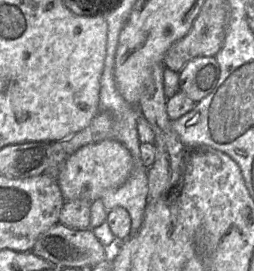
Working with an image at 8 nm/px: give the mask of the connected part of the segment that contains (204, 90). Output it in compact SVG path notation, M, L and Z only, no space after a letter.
M196 57L187 62L178 74L179 91L197 103L216 86L220 68L215 57Z

